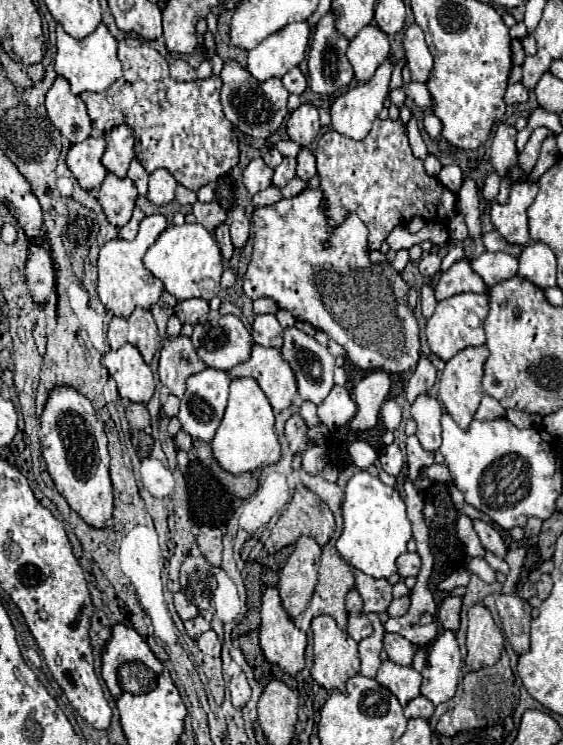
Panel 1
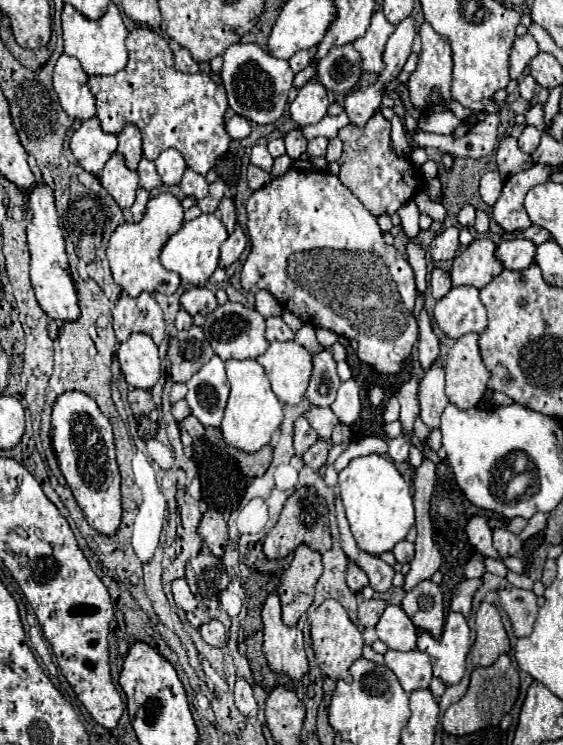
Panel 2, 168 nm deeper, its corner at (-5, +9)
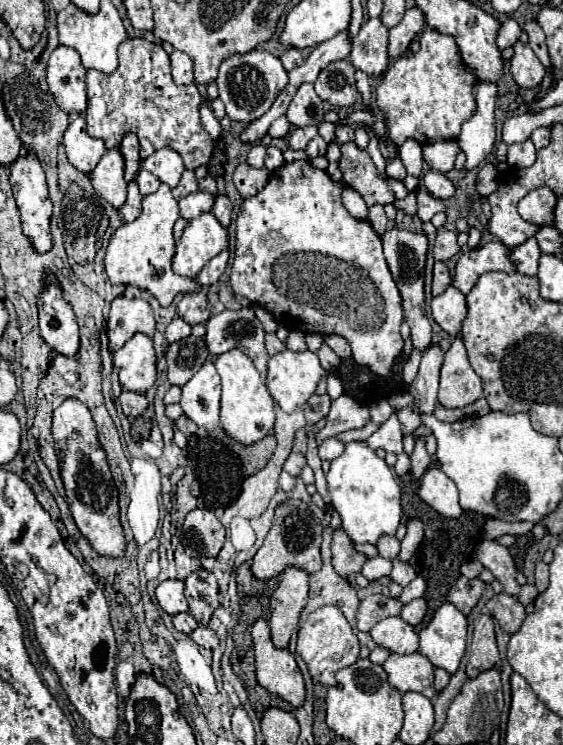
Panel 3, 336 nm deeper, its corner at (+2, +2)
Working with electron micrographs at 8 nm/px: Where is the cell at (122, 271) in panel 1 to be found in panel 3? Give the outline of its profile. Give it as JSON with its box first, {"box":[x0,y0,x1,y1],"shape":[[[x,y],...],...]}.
{"box":[105,184,201,306],"shape":[[[161,184],[157,192],[145,196],[139,218],[135,222],[117,228],[109,240],[105,252],[105,270],[111,284],[123,284],[147,290],[159,300],[161,306],[169,306],[177,294],[201,290],[199,282],[195,282],[193,278],[181,278],[171,270],[171,258],[175,248],[173,224],[177,218],[179,218],[179,206],[169,186]]]}

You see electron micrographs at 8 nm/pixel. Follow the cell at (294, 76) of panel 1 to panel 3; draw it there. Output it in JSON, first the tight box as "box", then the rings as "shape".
{"box":[281,48,303,72],"shape":[[[289,48],[289,50],[287,50],[283,56],[281,56],[281,62],[283,62],[285,70],[289,72],[289,70],[293,70],[295,66],[299,66],[299,64],[303,62],[303,56],[301,56],[301,52],[299,52],[299,50]]]}

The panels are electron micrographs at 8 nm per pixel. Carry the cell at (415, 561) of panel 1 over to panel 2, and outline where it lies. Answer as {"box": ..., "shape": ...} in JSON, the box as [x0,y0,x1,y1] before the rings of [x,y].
{"box":[392,539,414,563],"shape":[[[402,539],[400,543],[396,543],[396,547],[392,551],[394,551],[396,561],[400,561],[400,563],[408,563],[414,557],[414,545],[410,541],[406,541],[406,539]]]}

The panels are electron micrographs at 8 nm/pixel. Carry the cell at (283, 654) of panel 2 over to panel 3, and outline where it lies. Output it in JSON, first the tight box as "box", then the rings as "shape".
{"box":[253,618,305,706],"shape":[[[259,618],[253,624],[253,646],[255,646],[255,668],[257,682],[271,694],[281,696],[291,706],[301,706],[305,700],[305,684],[301,670],[287,648],[277,648],[271,642],[269,624]]]}

